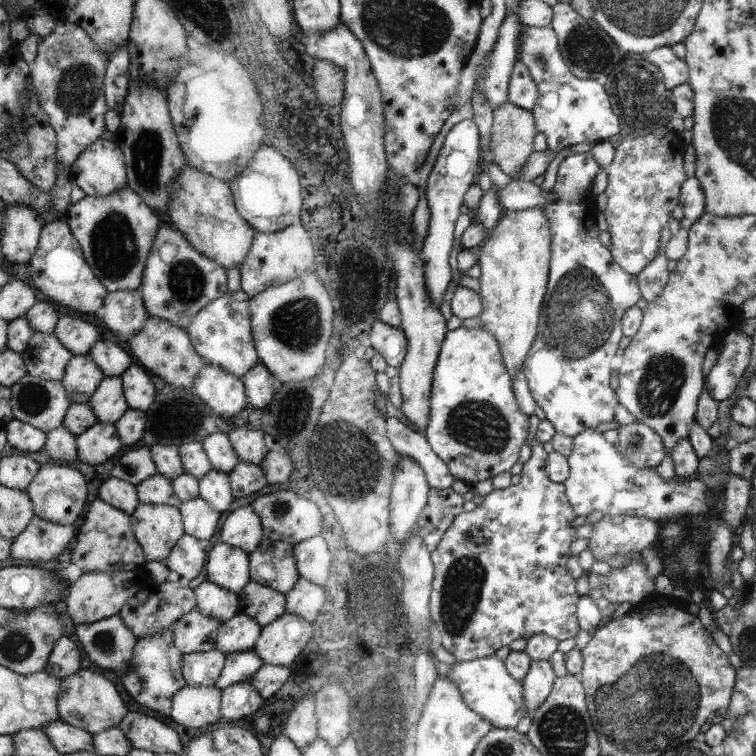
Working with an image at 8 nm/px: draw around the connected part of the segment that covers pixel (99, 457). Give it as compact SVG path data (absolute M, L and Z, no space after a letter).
M97 422L77 436L77 458L91 466L102 464L120 452L120 437L115 425Z

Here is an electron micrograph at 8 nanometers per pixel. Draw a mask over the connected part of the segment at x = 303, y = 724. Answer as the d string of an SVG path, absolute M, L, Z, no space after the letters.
M314 692L304 696L294 704L284 724L282 734L294 742L294 746L303 753L317 737L317 722L315 719Z

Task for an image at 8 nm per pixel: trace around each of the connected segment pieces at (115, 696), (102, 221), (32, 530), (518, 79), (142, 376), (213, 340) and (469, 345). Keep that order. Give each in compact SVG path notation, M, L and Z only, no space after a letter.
M82 668L76 674L61 679L61 694L57 708L60 710L62 721L85 730L92 737L117 727L126 716L126 704L122 702L118 688L102 672L90 668Z
M130 185L114 192L110 196L84 196L78 203L69 206L66 212L66 224L69 224L70 232L77 237L81 244L83 255L88 261L94 276L102 281L108 292L125 290L139 290L142 282L142 275L145 274L146 258L150 256L150 250L154 246L154 239L157 238L160 230L160 220L157 212L150 208L137 192L134 192Z
M35 515L28 530L14 541L12 557L34 565L56 560L72 544L74 536L74 526L54 524Z
M516 60L510 74L507 100L522 110L530 111L536 104L536 98L538 91L534 79L530 76L530 70L520 60Z
M130 364L128 370L122 374L122 384L128 408L146 412L154 404L156 388L142 365Z
M242 289L238 292L228 291L218 300L202 308L198 316L194 316L194 320L188 324L188 328L185 328L192 346L205 360L206 365L218 366L241 379L258 360L252 344L252 328L250 328L252 312L248 312L248 300L251 300L250 296Z
M461 326L450 330L442 344L433 376L430 422L425 437L455 480L462 480L472 486L480 480L494 478L510 470L518 462L518 452L528 440L528 416L518 407L512 377L502 360L497 338L482 328L468 329Z

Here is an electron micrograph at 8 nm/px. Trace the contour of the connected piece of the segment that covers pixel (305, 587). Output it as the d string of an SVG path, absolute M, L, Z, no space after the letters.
M299 578L293 590L285 595L287 596L285 614L301 616L308 624L313 624L318 618L326 602L322 588L304 578Z

